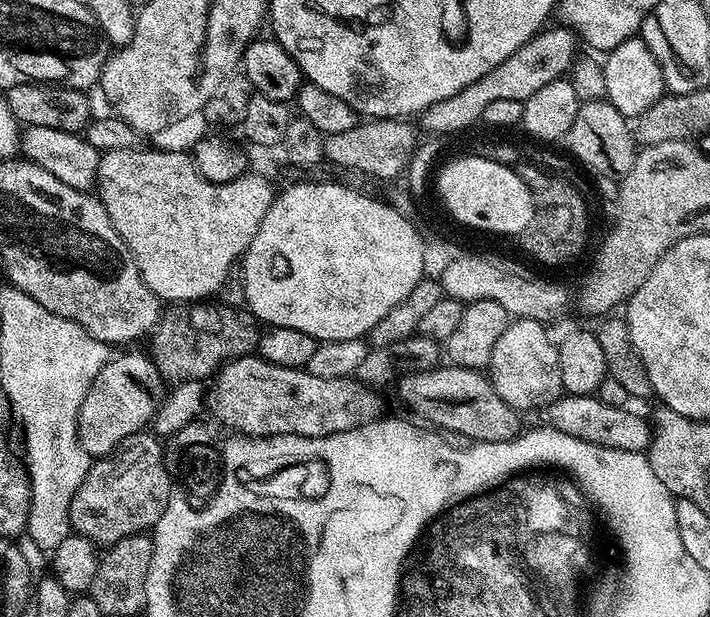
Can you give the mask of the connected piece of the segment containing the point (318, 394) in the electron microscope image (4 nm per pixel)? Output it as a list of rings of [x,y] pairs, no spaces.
[[[259,354],[229,359],[215,373],[215,380],[216,385],[210,388],[210,412],[212,408],[213,414],[226,427],[233,428],[233,433],[242,436],[305,436],[317,440],[360,428],[363,424],[373,424],[385,415],[384,404],[379,396],[381,393],[356,378],[318,378],[303,368],[287,368],[266,362]]]

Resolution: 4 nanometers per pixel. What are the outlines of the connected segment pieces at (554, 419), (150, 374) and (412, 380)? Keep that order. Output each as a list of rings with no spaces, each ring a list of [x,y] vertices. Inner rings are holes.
[[[561,394],[546,409],[547,423],[553,428],[562,430],[576,438],[594,442],[600,446],[627,452],[647,453],[648,445],[652,442],[652,426],[647,419],[644,420],[636,412],[631,412],[631,407],[606,406],[594,394],[590,396],[569,396]]]
[[[124,350],[121,356],[113,355],[106,366],[94,378],[86,398],[82,398],[80,413],[76,419],[76,430],[80,445],[89,456],[99,458],[111,456],[117,448],[132,439],[137,432],[145,431],[156,415],[166,384],[151,355]]]
[[[437,366],[428,371],[411,372],[399,377],[395,385],[400,400],[425,425],[444,432],[466,434],[474,442],[512,440],[522,431],[521,413],[511,408],[492,388],[492,381],[483,371],[474,368]]]

